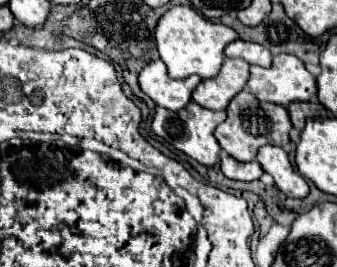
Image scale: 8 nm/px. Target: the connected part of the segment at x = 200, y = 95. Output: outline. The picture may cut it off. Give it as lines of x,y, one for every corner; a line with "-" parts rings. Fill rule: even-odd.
226,58
220,74
212,80
202,80
192,92
192,100
202,108
226,110
230,100
246,88
250,78
250,64
244,60

